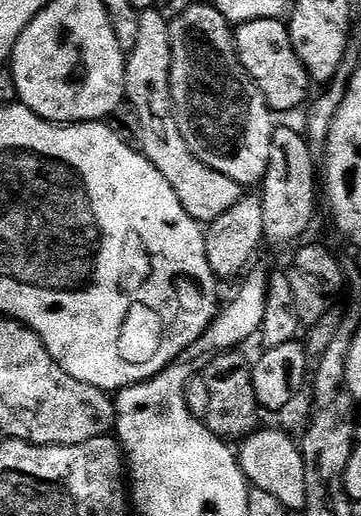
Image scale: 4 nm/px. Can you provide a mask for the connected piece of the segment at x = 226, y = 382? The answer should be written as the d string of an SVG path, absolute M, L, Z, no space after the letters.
M239 349L222 352L217 358L211 358L202 371L206 393L210 396L210 404L206 407L202 421L208 431L221 440L247 438L258 429L259 422L256 421L262 415L262 407L254 396L252 367L249 359L244 359L240 353Z

